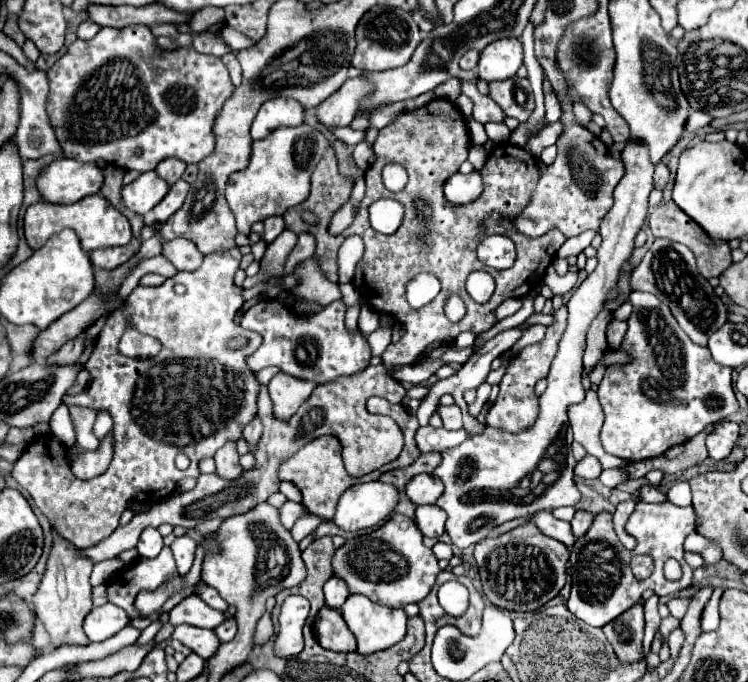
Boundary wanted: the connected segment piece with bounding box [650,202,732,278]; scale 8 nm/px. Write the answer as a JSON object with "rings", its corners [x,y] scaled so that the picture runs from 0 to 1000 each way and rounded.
{"rings":[[[901,296],[893,299],[882,299],[880,305],[874,305],[874,311],[869,314],[869,337],[877,349],[896,349],[898,355],[912,355],[914,361],[920,361],[928,372],[930,372],[930,384],[933,384],[933,396],[944,405],[963,405],[976,387],[979,387],[979,375],[976,375],[976,361],[971,355],[957,355],[949,352],[944,346],[944,340],[925,323],[920,320]]]}

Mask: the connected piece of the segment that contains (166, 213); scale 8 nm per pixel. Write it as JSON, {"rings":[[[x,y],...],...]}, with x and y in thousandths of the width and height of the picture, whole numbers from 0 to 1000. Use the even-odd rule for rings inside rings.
{"rings":[[[238,264],[235,270],[230,270],[227,273],[227,282],[225,282],[225,287],[214,296],[214,299],[209,299],[206,302],[206,320],[211,323],[211,326],[222,326],[243,299],[246,299],[246,290],[249,290],[249,284],[251,284],[251,267],[246,267],[246,264]]]}

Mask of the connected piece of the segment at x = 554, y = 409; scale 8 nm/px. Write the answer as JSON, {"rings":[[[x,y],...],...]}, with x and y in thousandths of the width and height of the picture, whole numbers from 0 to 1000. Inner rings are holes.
{"rings":[[[840,208],[829,229],[837,243],[837,255],[824,273],[821,302],[802,331],[805,358],[797,372],[799,390],[773,419],[773,425],[765,428],[759,443],[759,478],[751,490],[746,519],[735,540],[733,569],[722,581],[719,616],[711,628],[695,636],[650,625],[644,636],[618,648],[610,657],[588,663],[591,677],[580,689],[580,698],[594,707],[594,724],[583,739],[599,754],[596,780],[602,783],[604,798],[615,806],[650,789],[655,783],[655,771],[666,771],[719,748],[770,742],[775,733],[775,721],[767,707],[770,674],[765,672],[762,660],[765,628],[759,619],[759,595],[778,589],[783,578],[778,566],[778,516],[783,507],[783,484],[805,455],[810,428],[824,416],[829,390],[848,367],[848,346],[858,334],[866,311],[866,284],[874,279],[874,240],[866,235],[864,217],[853,208]],[[636,762],[650,762],[652,774]]]}

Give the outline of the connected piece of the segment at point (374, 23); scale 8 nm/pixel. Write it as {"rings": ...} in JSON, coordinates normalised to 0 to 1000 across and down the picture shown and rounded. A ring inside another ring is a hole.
{"rings":[[[500,9],[495,18],[489,18],[476,41],[476,76],[471,82],[471,97],[481,103],[495,103],[495,106],[511,106],[521,100],[540,97],[553,70],[561,65],[561,44],[559,35],[553,32],[551,21],[537,15],[537,12],[524,12],[524,9]]]}

